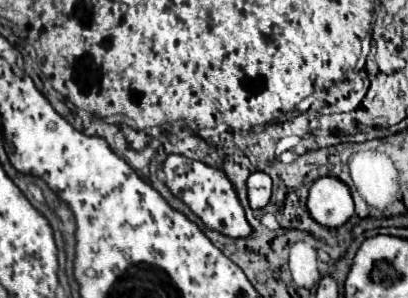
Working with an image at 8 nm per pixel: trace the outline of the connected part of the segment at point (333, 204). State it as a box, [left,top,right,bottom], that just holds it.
[307,177,353,229]

